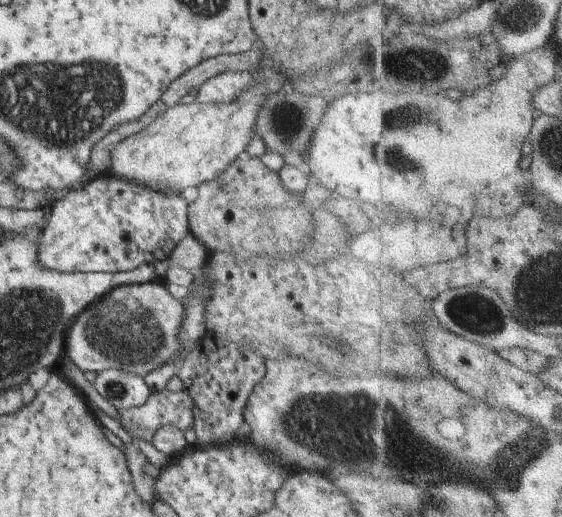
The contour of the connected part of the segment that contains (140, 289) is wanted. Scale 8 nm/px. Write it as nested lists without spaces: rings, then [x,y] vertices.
[[[149,282],[124,285],[104,295],[77,316],[65,335],[63,351],[83,372],[97,373],[116,368],[122,372],[131,372],[136,376],[144,377],[146,373],[160,367],[170,358],[177,357],[178,362],[181,363],[184,356],[189,355],[191,349],[185,349],[178,344],[183,320],[184,307],[161,284]]]

